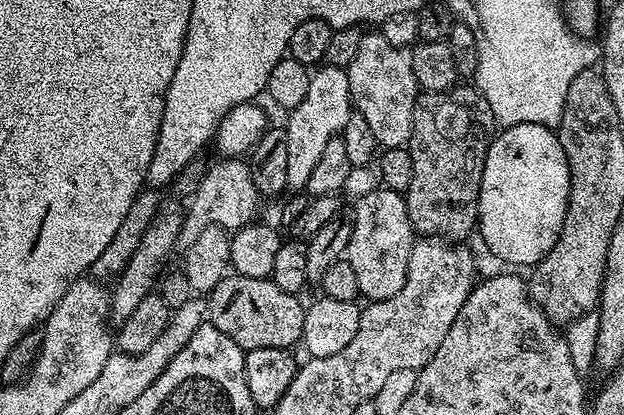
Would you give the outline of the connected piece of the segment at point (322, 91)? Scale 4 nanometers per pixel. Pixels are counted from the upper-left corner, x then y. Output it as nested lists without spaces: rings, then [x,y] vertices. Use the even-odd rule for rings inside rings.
[[[332,66],[318,67],[311,75],[306,97],[288,113],[289,124],[284,125],[287,138],[286,189],[304,189],[307,178],[311,178],[311,169],[319,163],[327,142],[331,142],[333,136],[341,135],[343,126],[347,126],[347,118],[353,111],[355,109],[349,89],[348,71]]]

